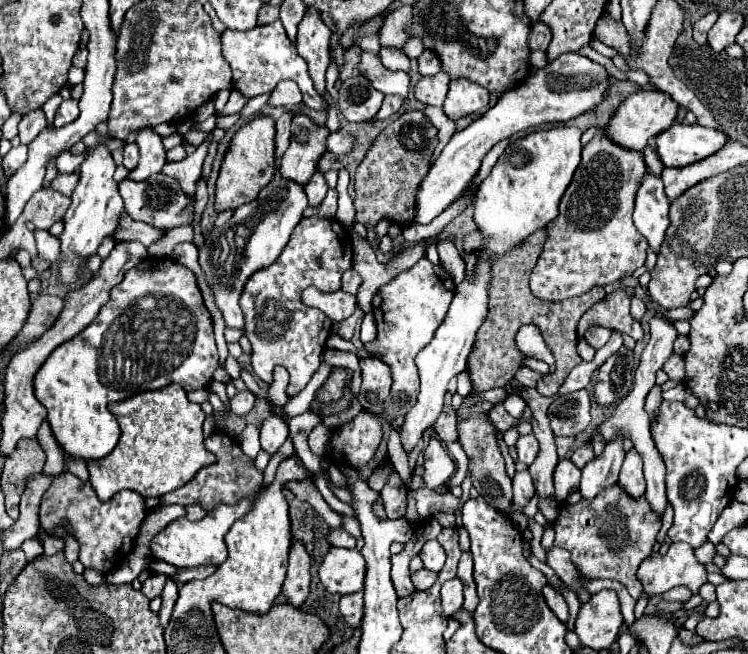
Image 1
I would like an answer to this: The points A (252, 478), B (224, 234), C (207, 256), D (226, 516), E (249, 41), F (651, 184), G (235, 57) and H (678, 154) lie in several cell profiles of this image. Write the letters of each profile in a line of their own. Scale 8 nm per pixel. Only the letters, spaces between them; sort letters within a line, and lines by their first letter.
A
B C
D
E G
F
H

